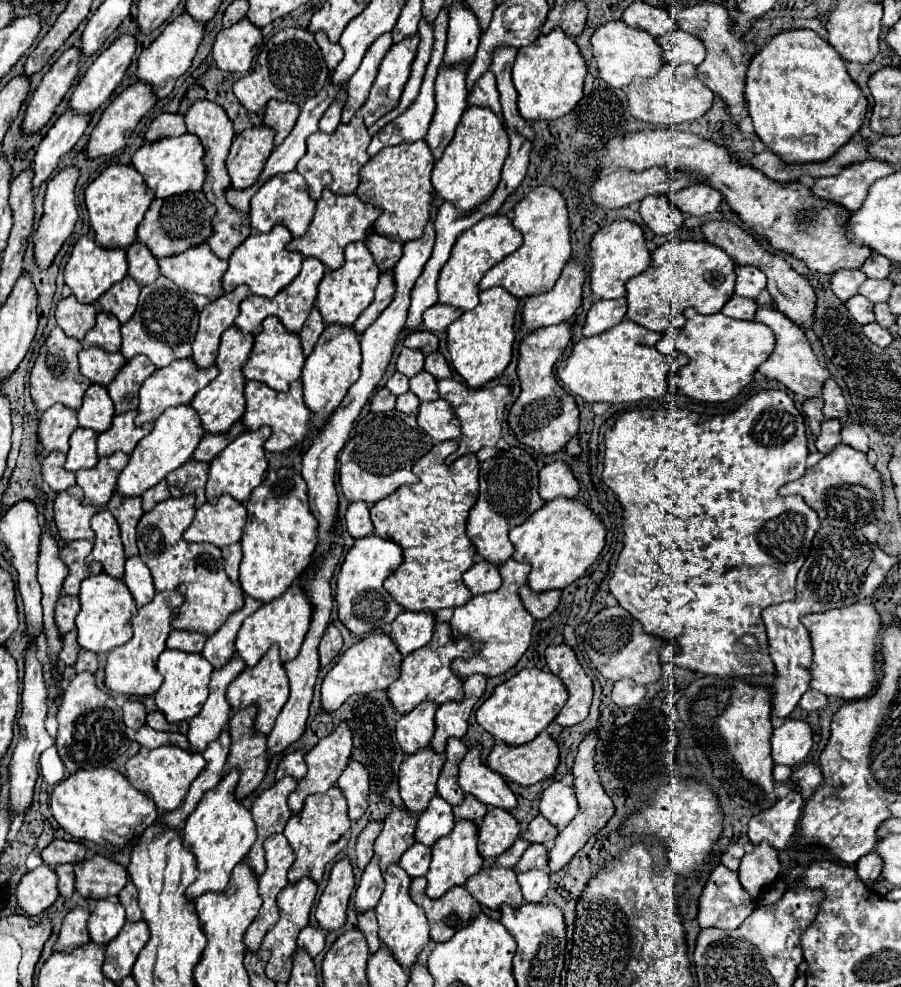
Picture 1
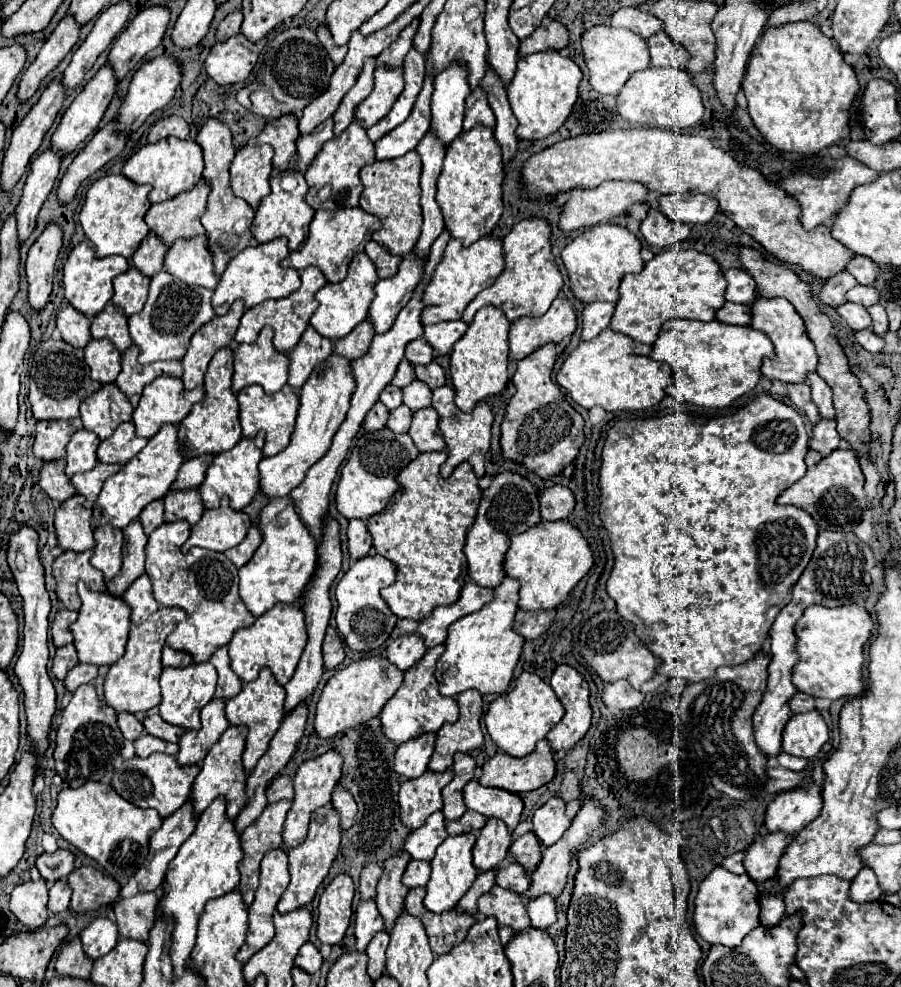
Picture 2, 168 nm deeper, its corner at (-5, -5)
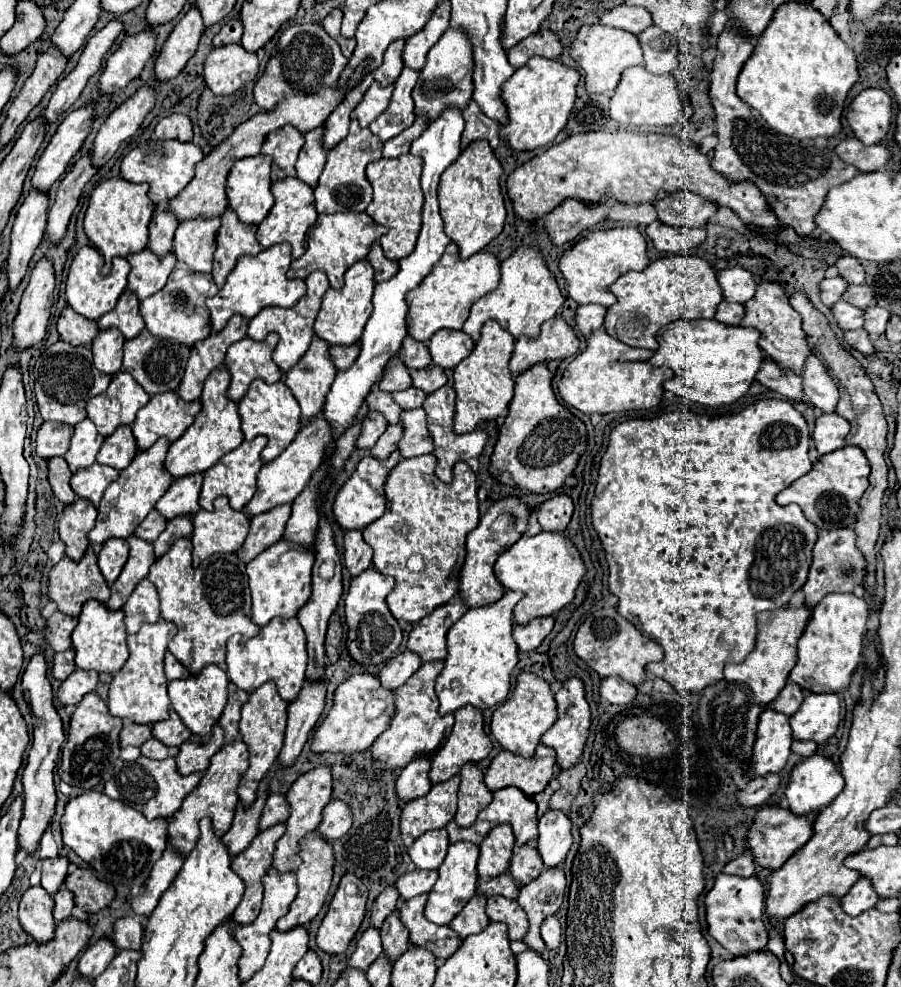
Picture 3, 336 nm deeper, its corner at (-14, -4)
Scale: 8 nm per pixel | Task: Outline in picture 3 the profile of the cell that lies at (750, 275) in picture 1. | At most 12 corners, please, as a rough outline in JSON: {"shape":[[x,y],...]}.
{"shape":[[742,267],[718,271],[724,301],[746,303],[756,281]]}

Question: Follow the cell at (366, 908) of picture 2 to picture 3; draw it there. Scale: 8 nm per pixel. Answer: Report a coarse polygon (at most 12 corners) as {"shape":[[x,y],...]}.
{"shape":[[368,927],[348,965],[368,969],[382,955],[378,927]]}

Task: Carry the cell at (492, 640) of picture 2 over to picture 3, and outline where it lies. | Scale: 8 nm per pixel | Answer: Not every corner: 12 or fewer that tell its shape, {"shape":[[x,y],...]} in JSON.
{"shape":[[506,591],[450,627],[440,713],[506,701],[518,663]]}

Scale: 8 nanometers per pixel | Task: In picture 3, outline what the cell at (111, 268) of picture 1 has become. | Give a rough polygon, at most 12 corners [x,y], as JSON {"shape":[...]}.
{"shape":[[92,245],[72,259],[66,301],[94,321],[116,307],[128,265]]}

